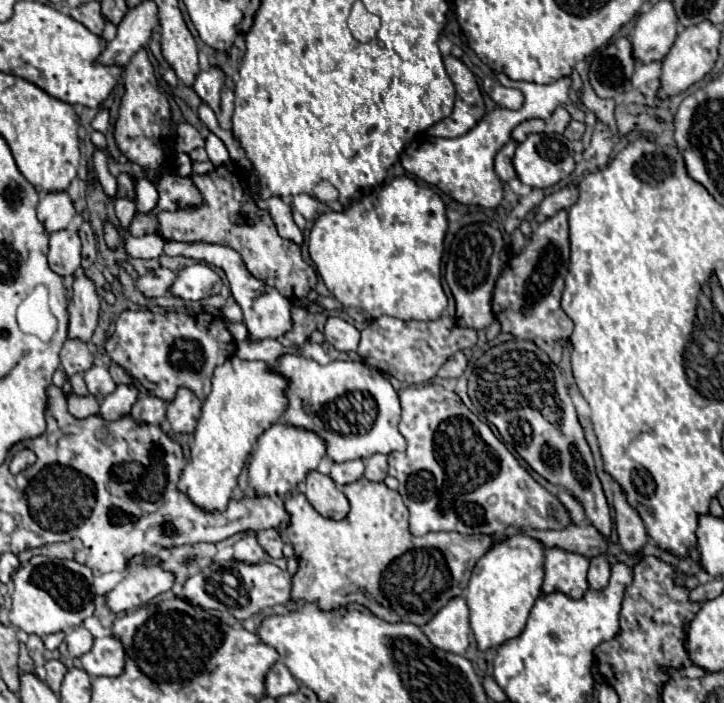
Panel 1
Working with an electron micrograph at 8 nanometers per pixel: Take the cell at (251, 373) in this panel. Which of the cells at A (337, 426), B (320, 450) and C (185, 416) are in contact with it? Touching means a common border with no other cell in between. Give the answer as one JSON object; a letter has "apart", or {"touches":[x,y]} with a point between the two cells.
{"A":{"touches":[284,391]},"B":{"touches":[260,435]},"C":{"touches":[198,418]}}

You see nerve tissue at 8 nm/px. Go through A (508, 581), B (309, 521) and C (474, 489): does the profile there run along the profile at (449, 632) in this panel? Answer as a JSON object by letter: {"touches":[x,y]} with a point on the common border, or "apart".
{"A":{"touches":[469,615]},"B":{"touches":[440,608]},"C":"apart"}

